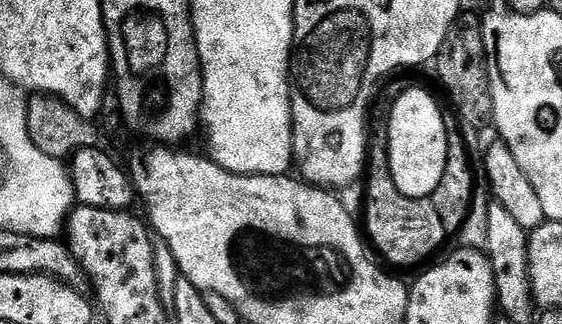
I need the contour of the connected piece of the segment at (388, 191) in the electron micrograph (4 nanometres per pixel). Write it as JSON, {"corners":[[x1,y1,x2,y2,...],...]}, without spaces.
{"corners":[[379,145,379,148,372,150,369,155,369,162,365,168,365,183,367,179,367,231,365,227,365,235,368,240,373,244,375,242,375,247,388,259,391,263,396,263,399,267,407,267,410,263,419,263,422,259,427,259,439,246,443,243,443,238,445,238,445,232,443,226,441,225,441,217,437,217,437,209,431,204,430,199,410,199,405,197,401,193,401,189,397,189,397,185,393,185,393,177,391,176,391,166,386,162,386,148]]}

